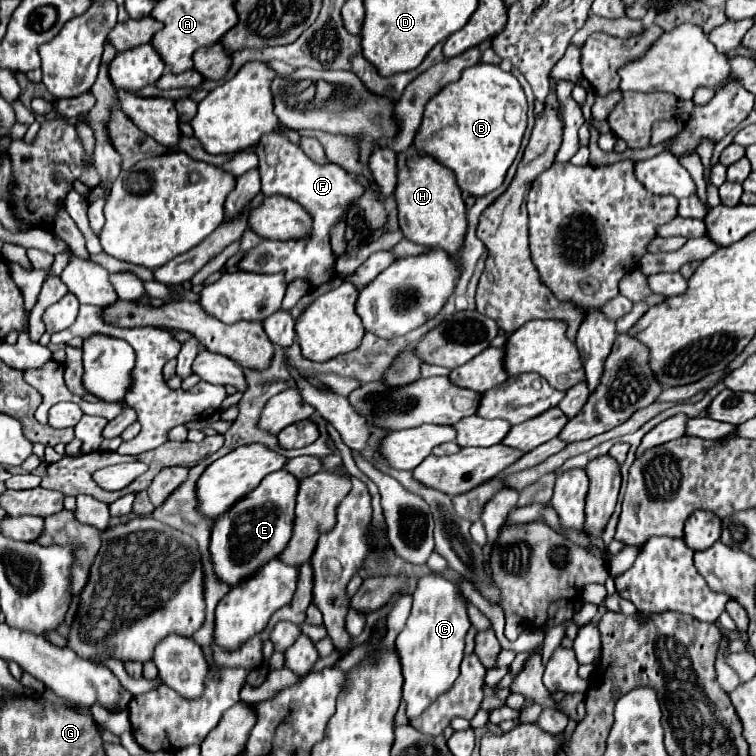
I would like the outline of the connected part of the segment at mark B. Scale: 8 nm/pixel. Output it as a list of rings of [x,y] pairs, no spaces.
[[[477,64],[465,68],[461,78],[445,86],[437,96],[433,96],[423,112],[421,126],[417,128],[413,146],[419,156],[431,156],[455,174],[457,186],[469,196],[485,196],[499,188],[509,166],[513,164],[519,144],[527,126],[527,102],[521,84],[509,72],[503,72],[493,64]]]

